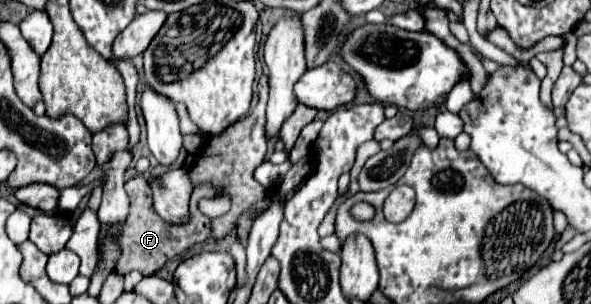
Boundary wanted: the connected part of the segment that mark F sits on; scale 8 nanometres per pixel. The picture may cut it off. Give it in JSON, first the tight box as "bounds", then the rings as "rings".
{"bounds":[115,178,213,276],"rings":[[[145,178],[127,180],[125,192],[131,198],[131,208],[129,208],[129,216],[125,220],[125,230],[121,230],[121,236],[119,236],[121,256],[115,264],[117,274],[127,274],[131,270],[139,270],[143,276],[155,274],[161,266],[165,266],[167,260],[175,258],[183,250],[187,250],[199,242],[205,242],[213,236],[211,218],[201,214],[199,210],[197,210],[195,218],[185,226],[173,226],[173,224],[167,224],[165,220],[161,220],[161,216],[157,216],[157,212],[153,210],[153,192]]]}

